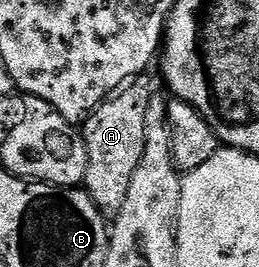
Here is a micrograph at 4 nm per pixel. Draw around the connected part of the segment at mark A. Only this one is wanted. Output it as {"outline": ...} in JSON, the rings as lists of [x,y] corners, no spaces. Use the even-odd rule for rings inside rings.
{"outline":[[[138,78],[125,85],[84,121],[83,135],[87,146],[87,174],[84,191],[95,202],[95,206],[106,217],[116,217],[127,198],[131,186],[131,174],[143,158],[145,131],[147,130],[147,106],[154,93],[145,78]]]}

